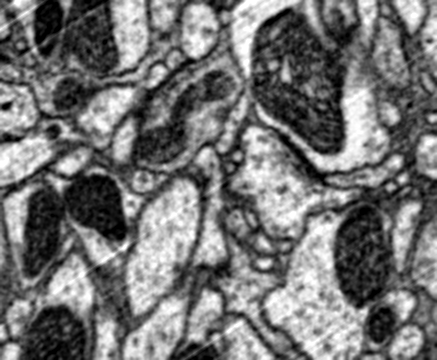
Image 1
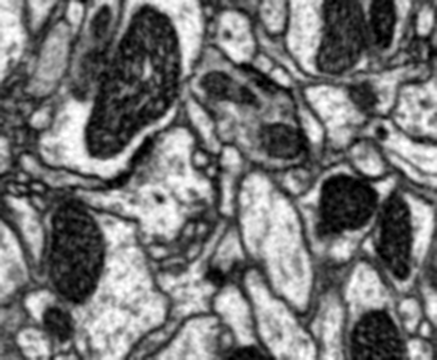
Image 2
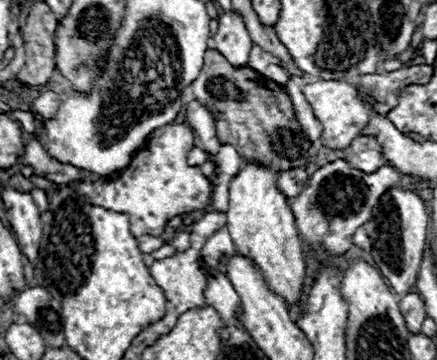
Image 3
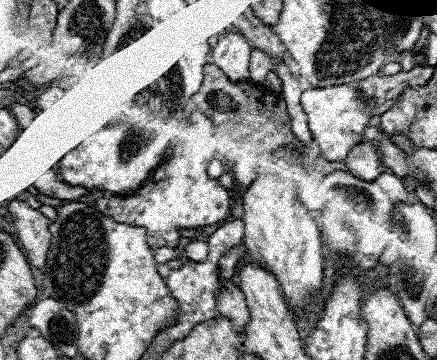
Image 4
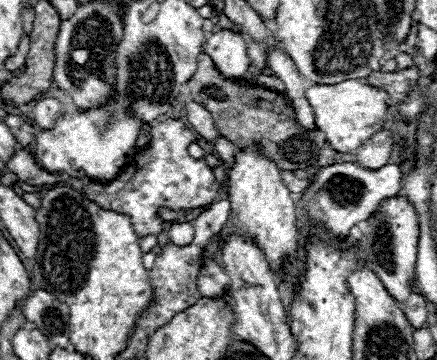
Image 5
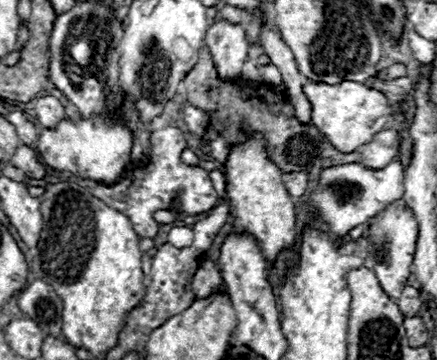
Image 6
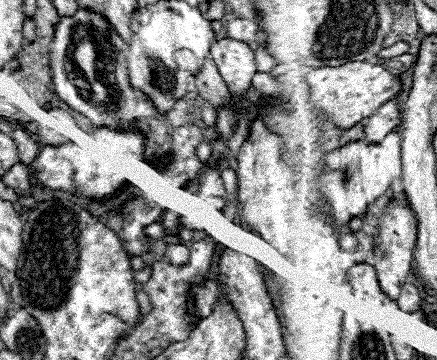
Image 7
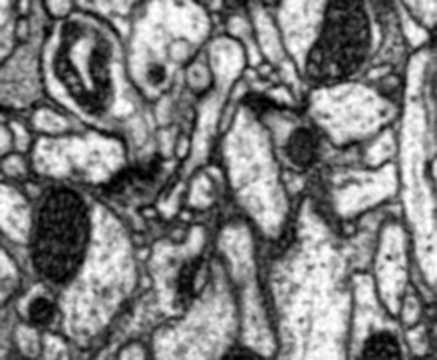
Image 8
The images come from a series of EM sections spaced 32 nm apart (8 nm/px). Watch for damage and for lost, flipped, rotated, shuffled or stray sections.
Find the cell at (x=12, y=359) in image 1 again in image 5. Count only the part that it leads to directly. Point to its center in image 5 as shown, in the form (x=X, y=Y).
(x=425, y=345)

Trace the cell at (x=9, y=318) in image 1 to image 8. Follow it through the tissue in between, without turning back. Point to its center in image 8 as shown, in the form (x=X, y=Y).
(x=413, y=307)

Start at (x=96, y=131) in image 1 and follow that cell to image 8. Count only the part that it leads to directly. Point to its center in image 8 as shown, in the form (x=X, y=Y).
(x=348, y=112)

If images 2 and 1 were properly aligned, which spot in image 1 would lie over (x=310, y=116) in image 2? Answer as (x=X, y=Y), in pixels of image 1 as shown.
(x=127, y=120)

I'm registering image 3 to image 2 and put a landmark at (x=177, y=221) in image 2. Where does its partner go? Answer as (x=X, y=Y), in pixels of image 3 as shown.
(x=167, y=213)

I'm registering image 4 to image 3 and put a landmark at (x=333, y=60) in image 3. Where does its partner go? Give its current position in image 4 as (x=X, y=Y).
(x=336, y=62)

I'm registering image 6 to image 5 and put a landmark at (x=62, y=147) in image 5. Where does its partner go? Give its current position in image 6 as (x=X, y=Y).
(x=65, y=145)

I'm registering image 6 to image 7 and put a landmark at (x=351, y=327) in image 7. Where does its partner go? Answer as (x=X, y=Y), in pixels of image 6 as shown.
(x=359, y=318)

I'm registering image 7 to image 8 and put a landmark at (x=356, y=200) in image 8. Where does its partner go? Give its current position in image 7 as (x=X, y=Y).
(x=358, y=187)

